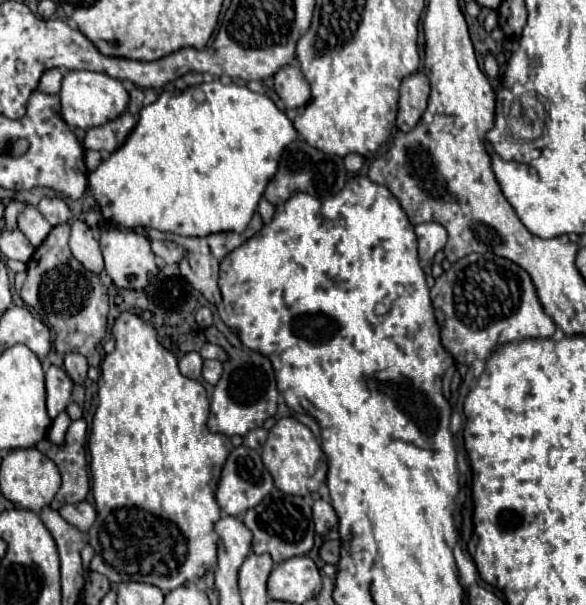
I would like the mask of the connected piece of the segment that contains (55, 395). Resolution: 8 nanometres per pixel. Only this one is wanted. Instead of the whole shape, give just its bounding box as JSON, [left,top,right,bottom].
[46,366,72,418]

